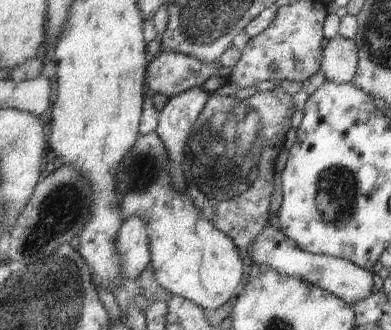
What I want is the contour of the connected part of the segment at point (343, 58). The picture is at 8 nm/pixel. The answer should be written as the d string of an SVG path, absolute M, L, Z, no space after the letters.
M341 35L329 40L323 48L321 70L327 81L336 84L353 83L359 66L359 49L354 39Z

